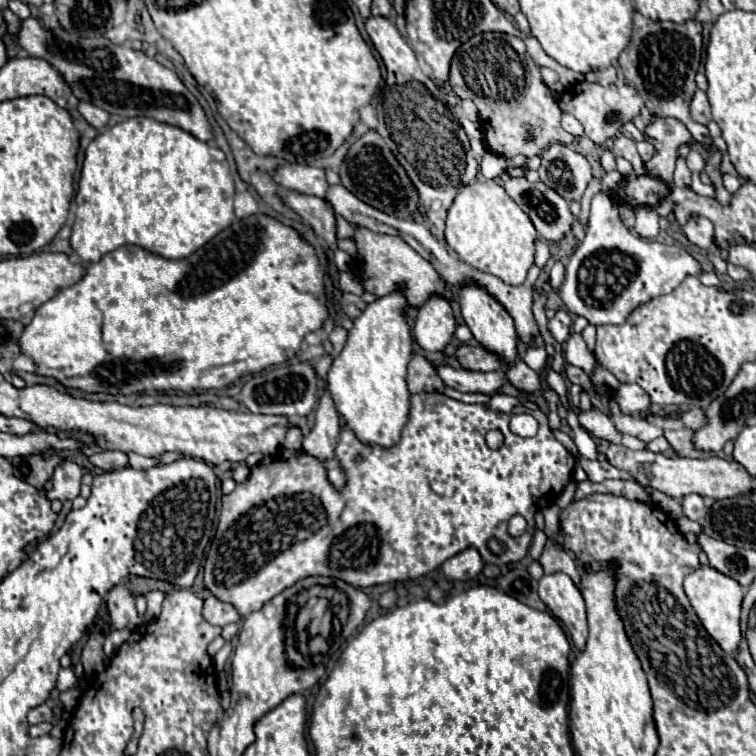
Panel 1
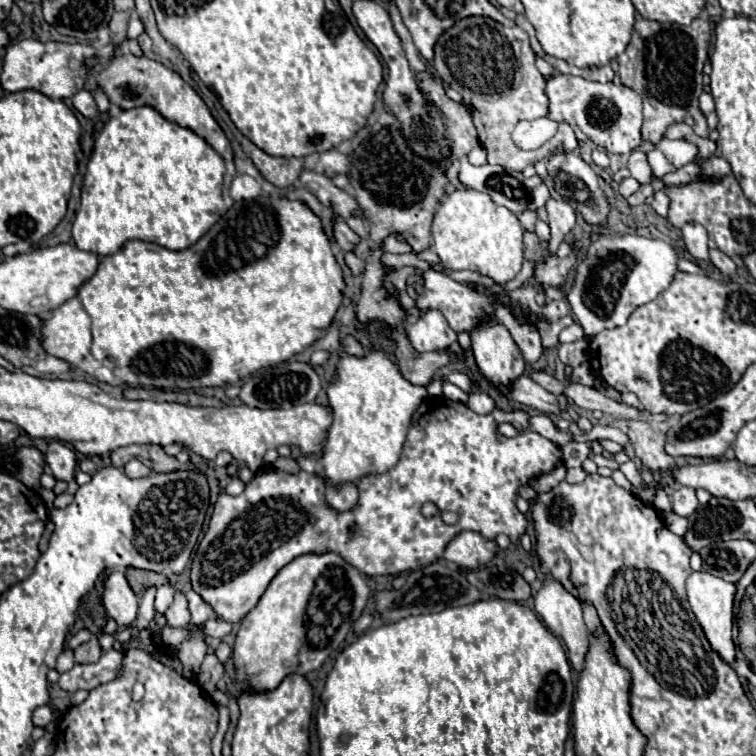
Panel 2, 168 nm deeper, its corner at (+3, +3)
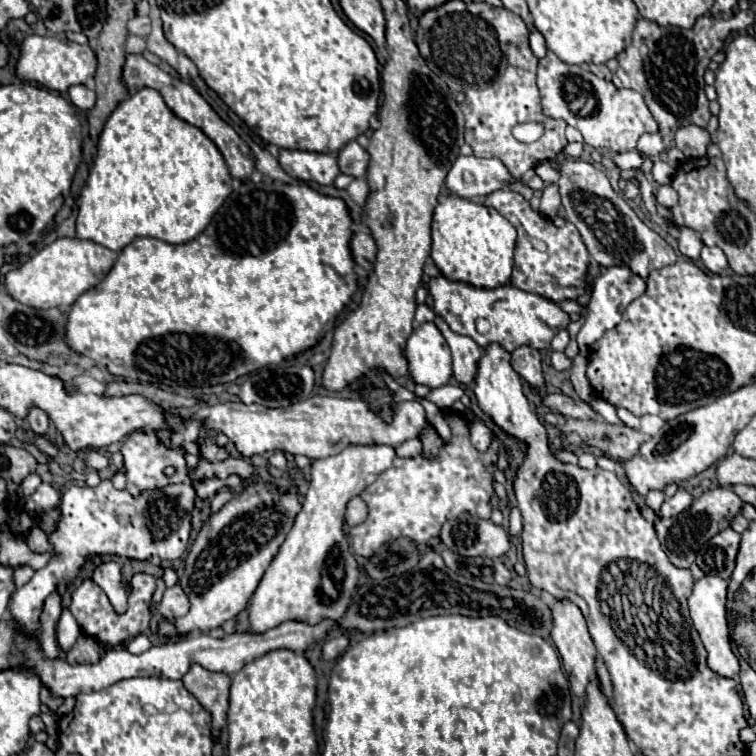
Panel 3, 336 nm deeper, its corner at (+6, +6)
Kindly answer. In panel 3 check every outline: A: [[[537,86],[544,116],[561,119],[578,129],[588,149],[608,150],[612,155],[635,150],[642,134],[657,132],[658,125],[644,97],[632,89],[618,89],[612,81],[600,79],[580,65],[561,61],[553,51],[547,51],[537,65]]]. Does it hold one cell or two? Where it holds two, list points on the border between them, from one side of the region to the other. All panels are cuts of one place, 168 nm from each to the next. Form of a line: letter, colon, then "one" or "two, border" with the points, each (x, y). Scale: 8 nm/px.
A: one

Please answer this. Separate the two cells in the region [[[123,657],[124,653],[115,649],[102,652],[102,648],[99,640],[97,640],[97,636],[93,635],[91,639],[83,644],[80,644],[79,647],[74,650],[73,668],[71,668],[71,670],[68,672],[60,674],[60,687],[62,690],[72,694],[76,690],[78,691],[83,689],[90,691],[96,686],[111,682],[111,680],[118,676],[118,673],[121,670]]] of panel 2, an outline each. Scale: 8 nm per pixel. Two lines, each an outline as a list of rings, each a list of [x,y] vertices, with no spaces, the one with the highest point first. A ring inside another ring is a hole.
[[[93,635],[91,639],[74,650],[74,663],[96,663],[102,653],[99,640]]]
[[[110,649],[103,652],[96,663],[74,663],[71,670],[60,674],[60,687],[72,694],[76,690],[90,691],[111,682],[121,670],[123,657],[122,651]]]

